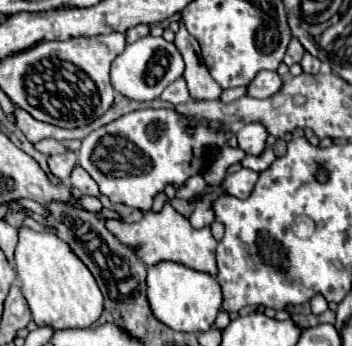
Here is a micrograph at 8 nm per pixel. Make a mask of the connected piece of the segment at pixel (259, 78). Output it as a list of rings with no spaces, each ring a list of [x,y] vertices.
[[[262,70],[246,86],[246,96],[252,96],[252,98],[268,98],[274,92],[278,92],[280,86],[282,86],[282,80],[280,80],[280,76],[276,72]]]

